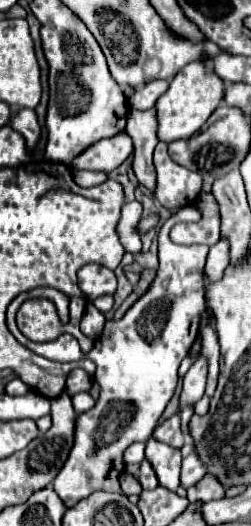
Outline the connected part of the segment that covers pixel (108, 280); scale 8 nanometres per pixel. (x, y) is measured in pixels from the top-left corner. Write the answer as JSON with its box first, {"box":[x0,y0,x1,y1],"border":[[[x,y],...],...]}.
{"box":[77,265,117,301],"border":[[[85,265],[79,269],[77,273],[79,277],[79,287],[81,291],[93,301],[101,295],[113,295],[115,287],[117,287],[117,279],[115,273],[103,265]]]}

